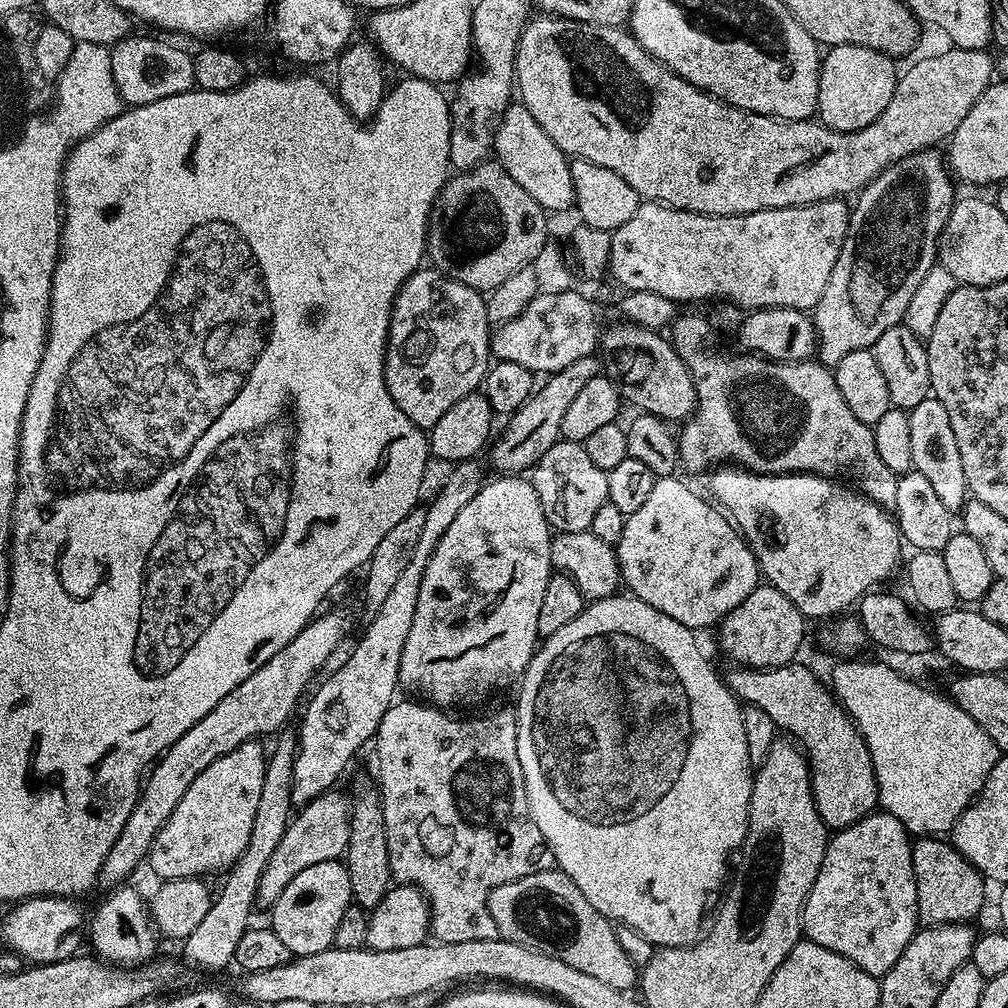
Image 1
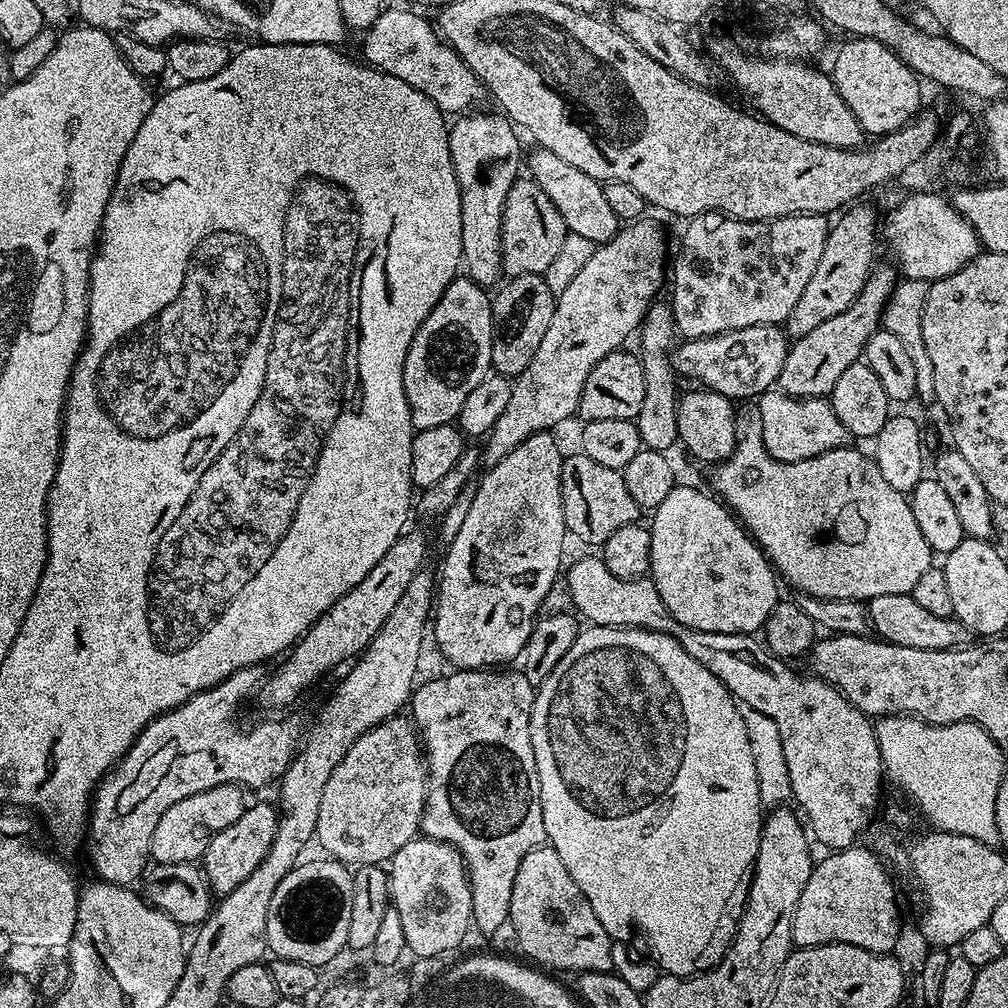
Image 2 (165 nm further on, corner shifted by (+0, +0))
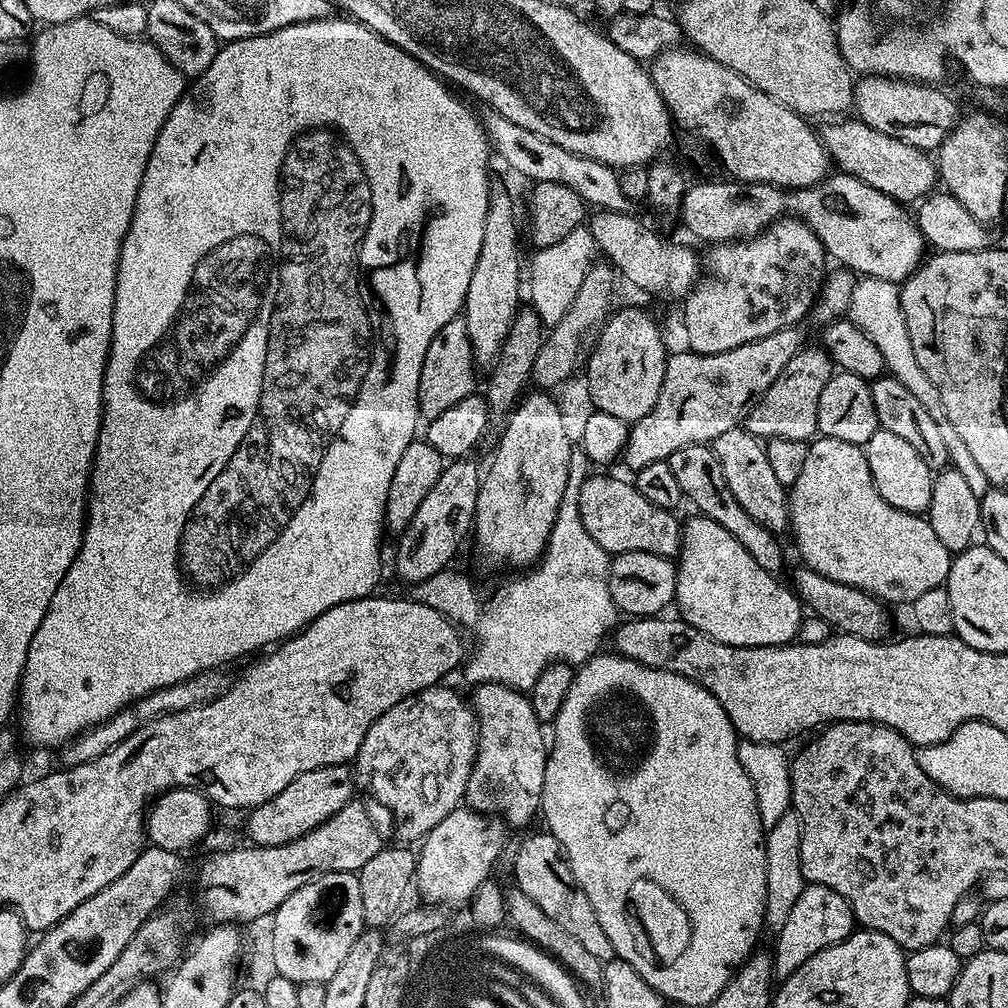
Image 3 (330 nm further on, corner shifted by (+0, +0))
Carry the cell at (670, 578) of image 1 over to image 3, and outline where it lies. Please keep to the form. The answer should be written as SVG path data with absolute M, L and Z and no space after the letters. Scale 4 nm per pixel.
M699 514L693 515L689 524L685 523L680 538L678 567L676 569L676 599L674 608L679 619L697 628L702 634L713 636L718 642L735 648L757 648L758 646L778 646L791 644L800 635L802 602L787 583L779 584L771 572L762 570L750 554L742 547L742 542L734 538L718 522Z

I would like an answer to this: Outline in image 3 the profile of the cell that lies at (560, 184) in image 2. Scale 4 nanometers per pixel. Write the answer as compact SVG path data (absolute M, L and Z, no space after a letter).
M603 210L595 213L596 217L590 220L592 237L597 249L601 253L605 252L607 263L616 269L621 277L624 276L636 288L641 288L644 292L661 292L664 296L677 296L683 298L692 291L696 281L702 275L702 260L695 256L684 244L675 244L672 240L667 240L664 236L659 236L652 228L647 228L638 217L627 212L605 212Z

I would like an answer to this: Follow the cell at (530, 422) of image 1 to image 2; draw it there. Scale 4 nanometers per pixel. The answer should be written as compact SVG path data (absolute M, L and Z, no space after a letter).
M759 324L722 335L681 341L671 355L672 366L679 377L698 380L709 391L736 402L752 400L779 381L789 347L787 333L779 325Z

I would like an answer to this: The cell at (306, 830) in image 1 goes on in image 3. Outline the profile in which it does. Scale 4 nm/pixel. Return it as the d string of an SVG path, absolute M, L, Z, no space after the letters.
M437 686L407 696L398 702L398 706L390 706L390 710L386 710L386 714L382 714L382 718L378 718L370 730L366 730L366 738L356 755L355 767L372 772L376 800L392 811L396 819L396 832L404 839L401 841L419 841L427 836L430 830L434 830L434 826L438 826L438 822L442 822L442 818L446 818L446 814L461 807L464 800L464 791L476 761L478 725L471 703L459 695L461 693L457 689Z

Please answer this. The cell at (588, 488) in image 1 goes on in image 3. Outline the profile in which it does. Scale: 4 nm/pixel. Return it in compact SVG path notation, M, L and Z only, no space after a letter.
M589 475L588 480L582 482L582 490L578 494L578 514L590 538L610 554L646 550L646 554L672 558L680 551L682 524L676 521L677 513L654 506L654 502L638 494L635 483L628 481L627 484L616 476Z

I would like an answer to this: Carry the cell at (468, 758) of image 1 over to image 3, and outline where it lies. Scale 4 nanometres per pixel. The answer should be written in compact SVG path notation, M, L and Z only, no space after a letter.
M477 684L473 692L476 693L470 696L470 703L478 725L476 761L464 800L473 812L502 814L513 829L524 828L535 816L537 819L540 812L540 795L550 751L545 729L525 693L507 688L505 684Z

